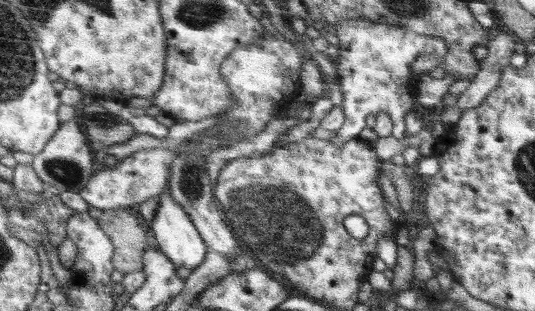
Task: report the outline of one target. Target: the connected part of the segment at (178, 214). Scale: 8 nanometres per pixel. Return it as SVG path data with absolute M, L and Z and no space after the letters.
M167 191L161 193L153 201L152 216L147 225L151 225L155 243L168 258L177 267L183 266L193 271L201 265L207 251L205 251L205 243L203 243L202 236L195 229L191 218L187 217L187 213L183 211L183 207L181 206Z

